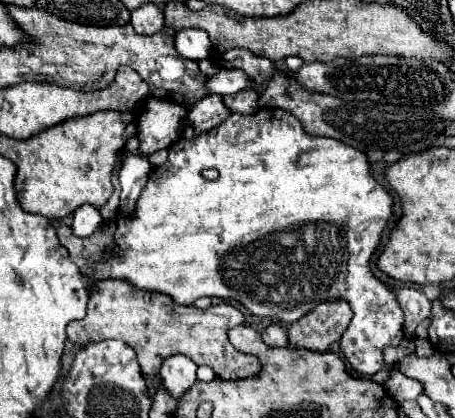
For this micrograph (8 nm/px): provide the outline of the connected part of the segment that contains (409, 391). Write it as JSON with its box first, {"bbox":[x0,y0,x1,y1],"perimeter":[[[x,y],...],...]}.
{"bbox":[385,371,423,401],"perimeter":[[[395,371],[389,381],[385,383],[385,389],[389,391],[389,395],[395,401],[405,401],[405,399],[417,399],[417,395],[423,393],[423,387],[419,385],[419,381],[411,381],[407,379],[403,373]]]}

